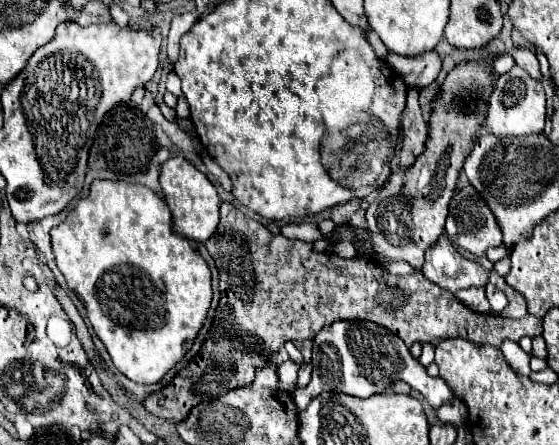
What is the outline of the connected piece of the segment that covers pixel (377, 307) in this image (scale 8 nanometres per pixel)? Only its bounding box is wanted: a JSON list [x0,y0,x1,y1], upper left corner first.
[142,203,542,423]

